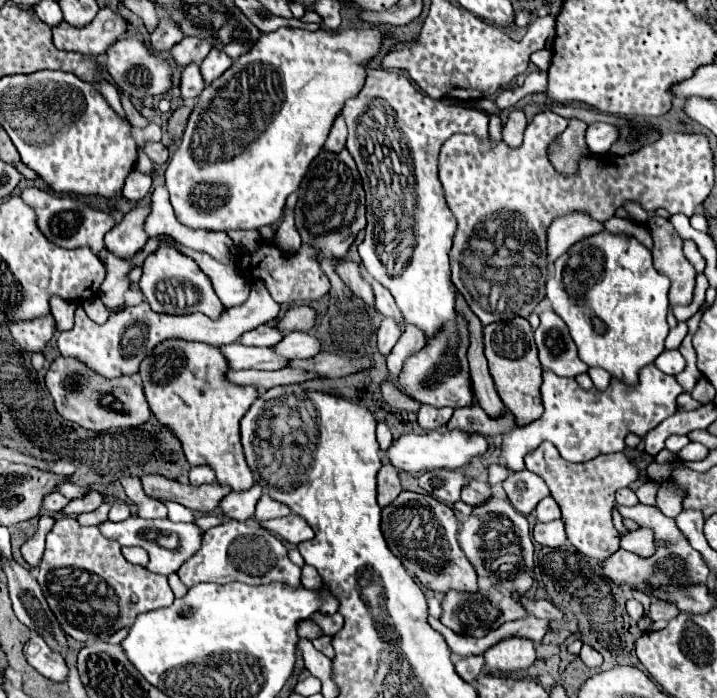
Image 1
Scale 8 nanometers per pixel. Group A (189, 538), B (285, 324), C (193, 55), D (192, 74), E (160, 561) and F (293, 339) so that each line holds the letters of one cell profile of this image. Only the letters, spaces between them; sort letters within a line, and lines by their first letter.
A E
B
C
D
F

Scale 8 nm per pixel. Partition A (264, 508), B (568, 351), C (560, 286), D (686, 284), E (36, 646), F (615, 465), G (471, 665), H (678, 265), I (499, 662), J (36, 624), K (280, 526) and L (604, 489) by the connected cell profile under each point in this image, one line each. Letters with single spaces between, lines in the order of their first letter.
A
B
C
D H
E
F L
G
I
J
K

